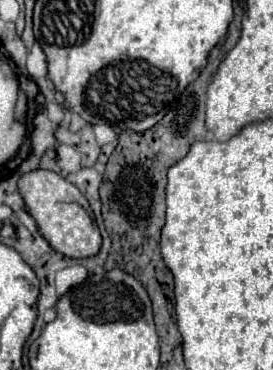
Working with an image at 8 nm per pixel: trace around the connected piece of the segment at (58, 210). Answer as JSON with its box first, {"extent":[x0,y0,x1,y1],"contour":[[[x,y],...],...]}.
{"extent":[19,170,101,258],"contour":[[[33,170],[23,174],[19,180],[19,192],[25,200],[27,212],[37,222],[41,236],[63,256],[67,258],[89,258],[95,256],[101,248],[101,234],[99,228],[93,224],[93,218],[85,208],[89,208],[87,198],[81,194],[77,186],[69,180],[61,178],[49,170]]]}

